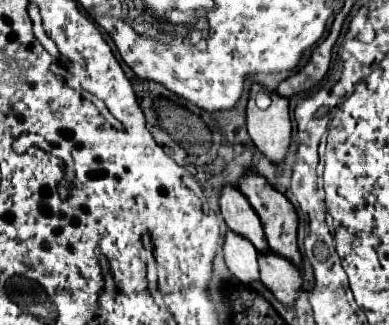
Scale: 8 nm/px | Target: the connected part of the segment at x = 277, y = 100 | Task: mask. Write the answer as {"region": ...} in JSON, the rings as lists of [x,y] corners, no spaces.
{"region":[[[252,86],[250,102],[246,110],[248,134],[254,146],[274,164],[282,166],[292,144],[292,122],[288,112],[288,100],[280,98],[276,92],[272,94],[272,104],[266,110],[256,106],[256,90],[262,86]]]}

